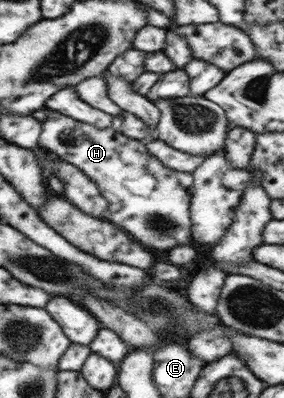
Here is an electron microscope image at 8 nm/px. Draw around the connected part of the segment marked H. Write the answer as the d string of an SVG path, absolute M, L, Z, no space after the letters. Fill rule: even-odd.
M47 106L42 107L42 110L46 113L46 115L48 115L49 118L45 118L42 123L42 130L38 139L39 147L46 149L46 151L52 152L54 155L57 155L63 162L67 162L75 167L78 167L85 175L87 175L87 177L89 177L89 179L91 179L91 181L93 181L93 183L99 188L101 195L107 200L107 210L105 210L102 215L103 220L117 225L117 227L121 228L123 231L127 231L129 235L133 235L133 239L137 239L139 243L143 243L143 245L147 245L147 247L153 247L153 249L157 249L157 251L169 251L169 249L173 249L174 247L177 247L177 245L187 245L187 241L189 241L189 245L191 245L192 223L190 218L189 203L191 202L192 184L194 183L192 173L175 171L171 168L165 167L165 165L163 165L157 157L152 156L149 153L146 142L131 139L130 137L115 131L112 126L101 128L95 127L90 123L83 123L69 117L68 115L63 115L58 111L48 108Z

